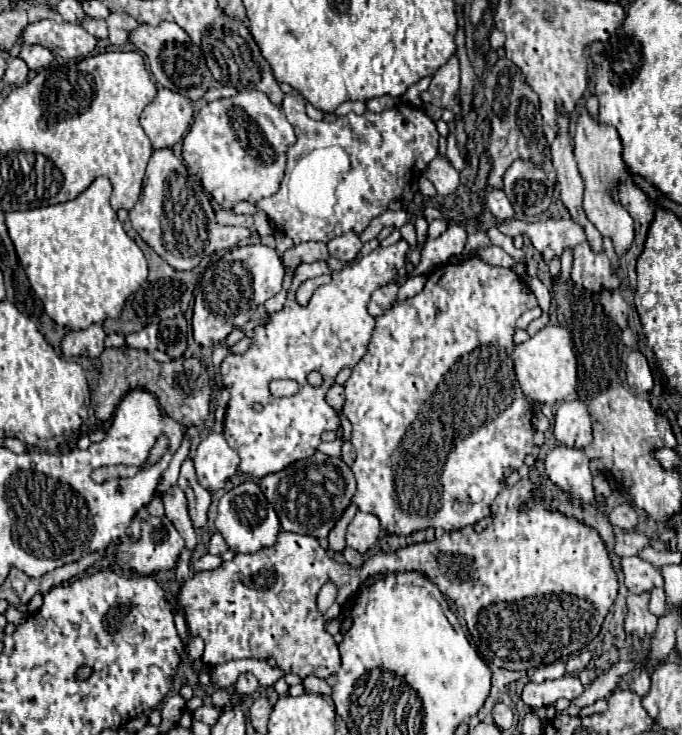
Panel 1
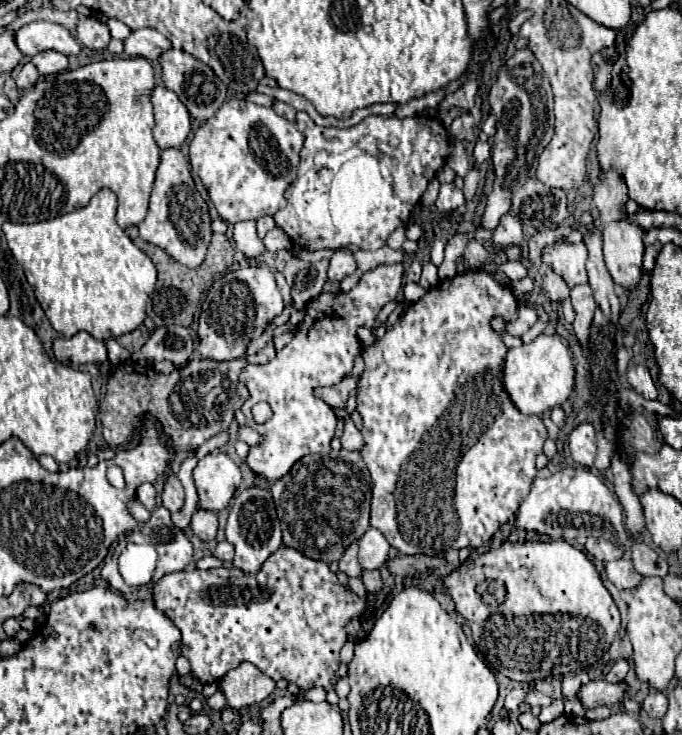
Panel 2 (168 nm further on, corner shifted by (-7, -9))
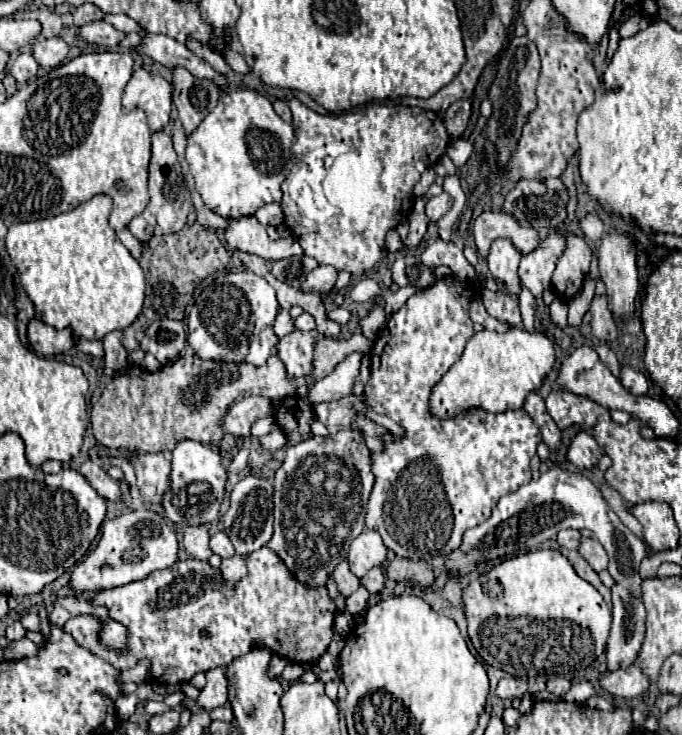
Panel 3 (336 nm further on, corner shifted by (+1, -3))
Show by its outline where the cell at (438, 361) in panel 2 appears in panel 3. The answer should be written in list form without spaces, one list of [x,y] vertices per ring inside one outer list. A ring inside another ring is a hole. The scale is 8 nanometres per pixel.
[[[455,277],[437,279],[427,289],[415,293],[405,305],[395,311],[371,349],[371,377],[365,385],[365,403],[369,409],[387,415],[399,423],[405,433],[393,435],[395,441],[385,443],[383,451],[371,451],[371,469],[375,485],[367,503],[365,525],[381,533],[387,549],[399,557],[431,561],[437,555],[447,555],[461,545],[461,537],[469,527],[489,519],[493,505],[513,489],[531,481],[531,457],[541,443],[539,427],[533,423],[525,409],[485,413],[483,409],[467,409],[457,417],[441,419],[429,409],[429,397],[433,385],[451,369],[451,365],[463,355],[463,347],[473,337],[473,321],[469,317],[469,301],[477,295],[469,285]]]

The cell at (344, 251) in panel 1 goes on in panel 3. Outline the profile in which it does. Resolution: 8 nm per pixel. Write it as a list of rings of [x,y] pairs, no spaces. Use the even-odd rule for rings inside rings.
[[[319,265],[317,269],[313,269],[307,275],[301,289],[303,291],[319,291],[321,295],[327,295],[327,293],[333,291],[337,275],[339,275],[339,271],[333,269],[333,265]]]

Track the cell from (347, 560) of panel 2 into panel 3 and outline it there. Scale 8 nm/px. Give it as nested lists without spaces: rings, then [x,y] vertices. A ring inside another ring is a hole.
[[[341,561],[341,563],[337,565],[337,569],[333,571],[333,577],[335,577],[335,581],[337,581],[337,589],[341,591],[343,597],[349,597],[349,595],[361,585],[359,579],[351,573],[347,561]]]

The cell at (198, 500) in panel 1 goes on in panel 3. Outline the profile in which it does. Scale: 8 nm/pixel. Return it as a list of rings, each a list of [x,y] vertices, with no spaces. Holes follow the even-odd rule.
[[[197,525],[197,527],[185,527],[183,529],[183,543],[193,559],[203,559],[207,561],[213,551],[209,549],[209,527],[207,525]]]

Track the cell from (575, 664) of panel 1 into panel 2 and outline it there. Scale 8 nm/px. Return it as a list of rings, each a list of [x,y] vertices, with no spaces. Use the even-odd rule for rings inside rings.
[[[573,673],[573,675],[565,675],[563,677],[563,699],[565,699],[565,713],[569,715],[577,705],[581,705],[581,701],[577,699],[579,689],[589,683],[587,673]]]

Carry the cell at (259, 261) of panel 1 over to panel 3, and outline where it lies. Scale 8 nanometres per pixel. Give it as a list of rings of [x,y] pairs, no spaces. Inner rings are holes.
[[[237,271],[217,277],[201,295],[189,313],[187,341],[201,359],[225,361],[225,363],[253,363],[263,365],[271,353],[275,353],[275,339],[269,329],[277,317],[275,289],[253,271]]]

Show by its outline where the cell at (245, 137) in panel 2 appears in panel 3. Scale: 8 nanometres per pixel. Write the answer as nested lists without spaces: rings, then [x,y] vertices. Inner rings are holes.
[[[233,89],[229,93],[223,93],[217,107],[205,117],[205,121],[201,121],[201,125],[189,135],[187,141],[187,163],[205,205],[225,219],[237,219],[253,215],[259,207],[267,203],[281,201],[281,183],[291,169],[293,137],[293,125],[283,121],[273,111],[273,105],[267,97],[251,89]]]

